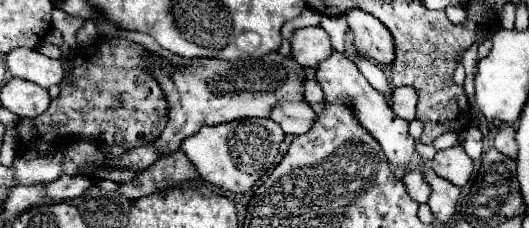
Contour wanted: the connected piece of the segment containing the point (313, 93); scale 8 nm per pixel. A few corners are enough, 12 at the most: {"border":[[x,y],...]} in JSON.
{"border":[[308,69],[304,97],[310,103],[324,101],[322,89]]}

